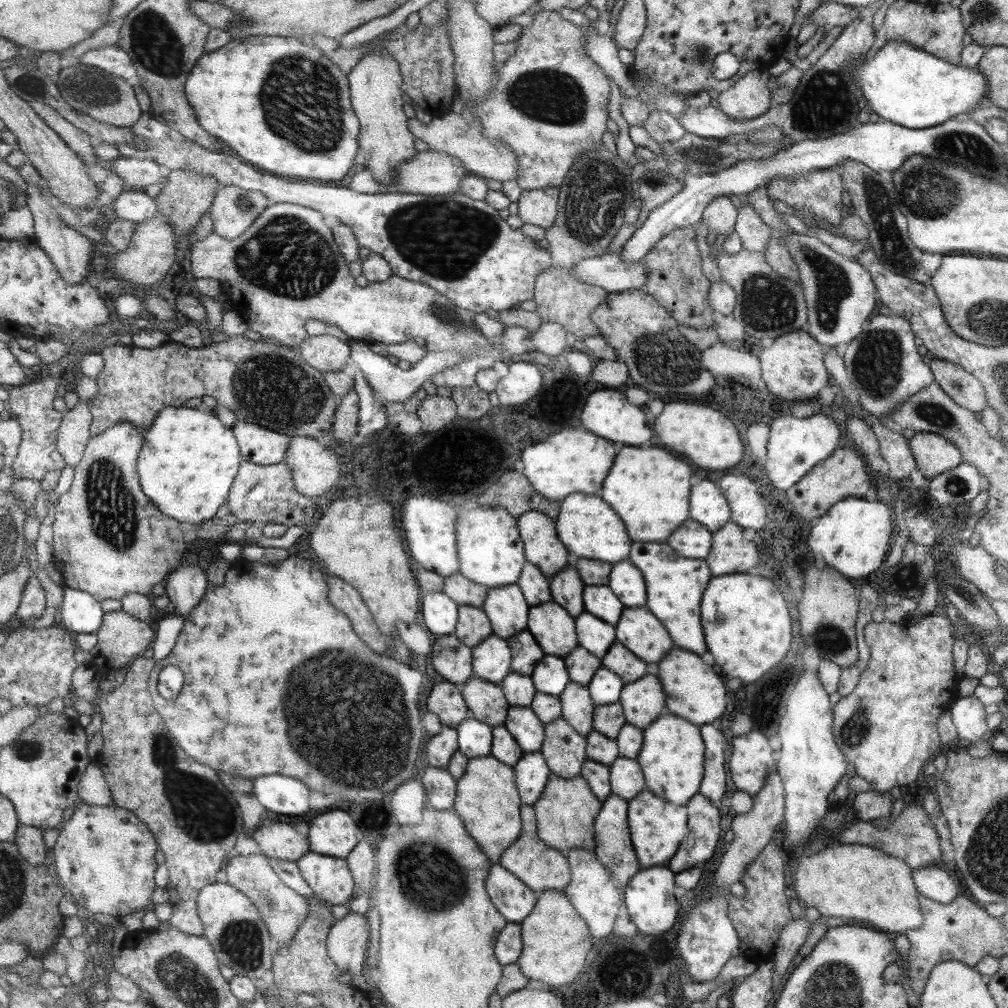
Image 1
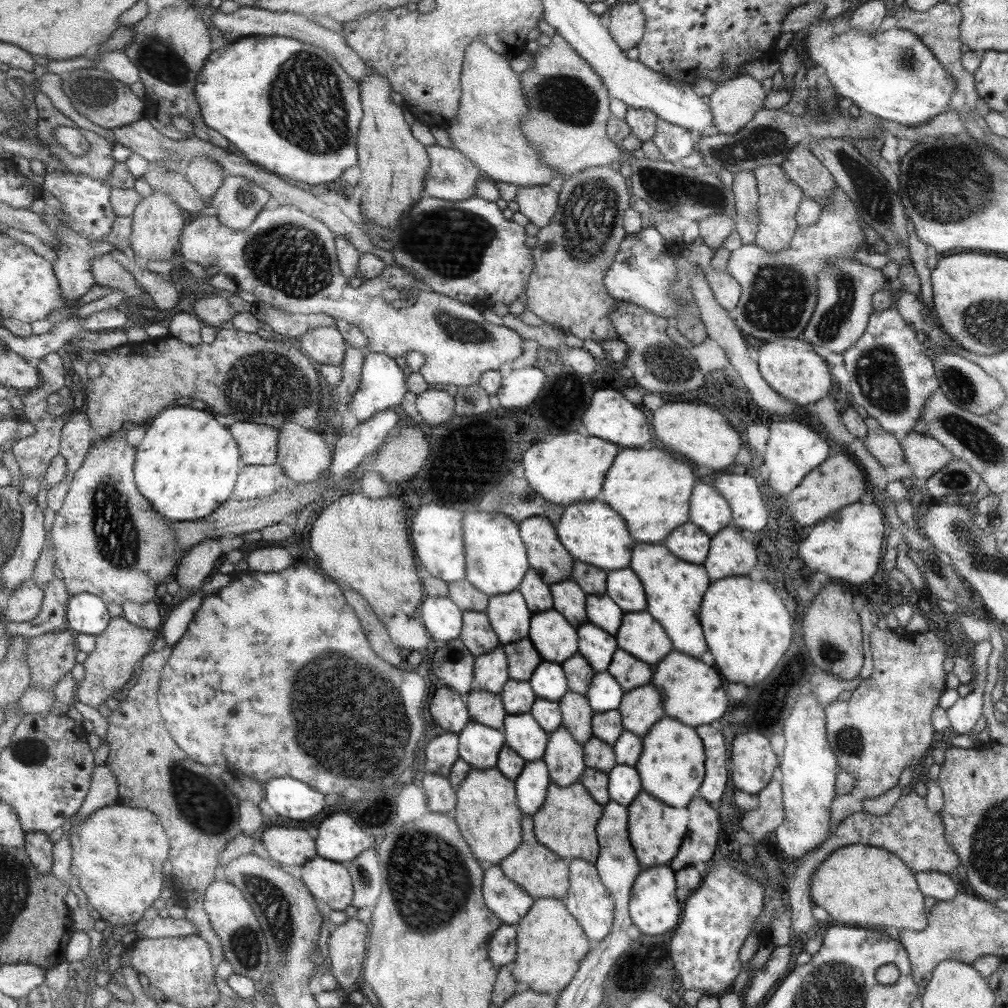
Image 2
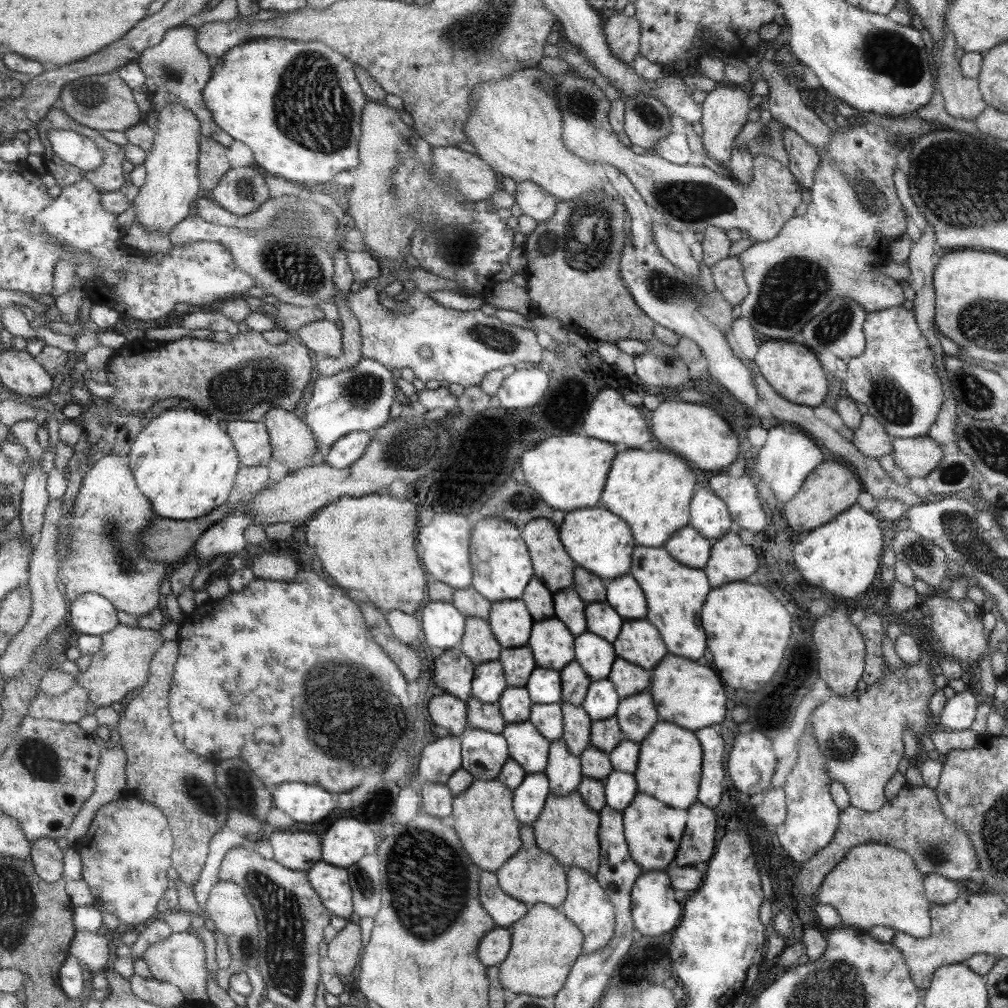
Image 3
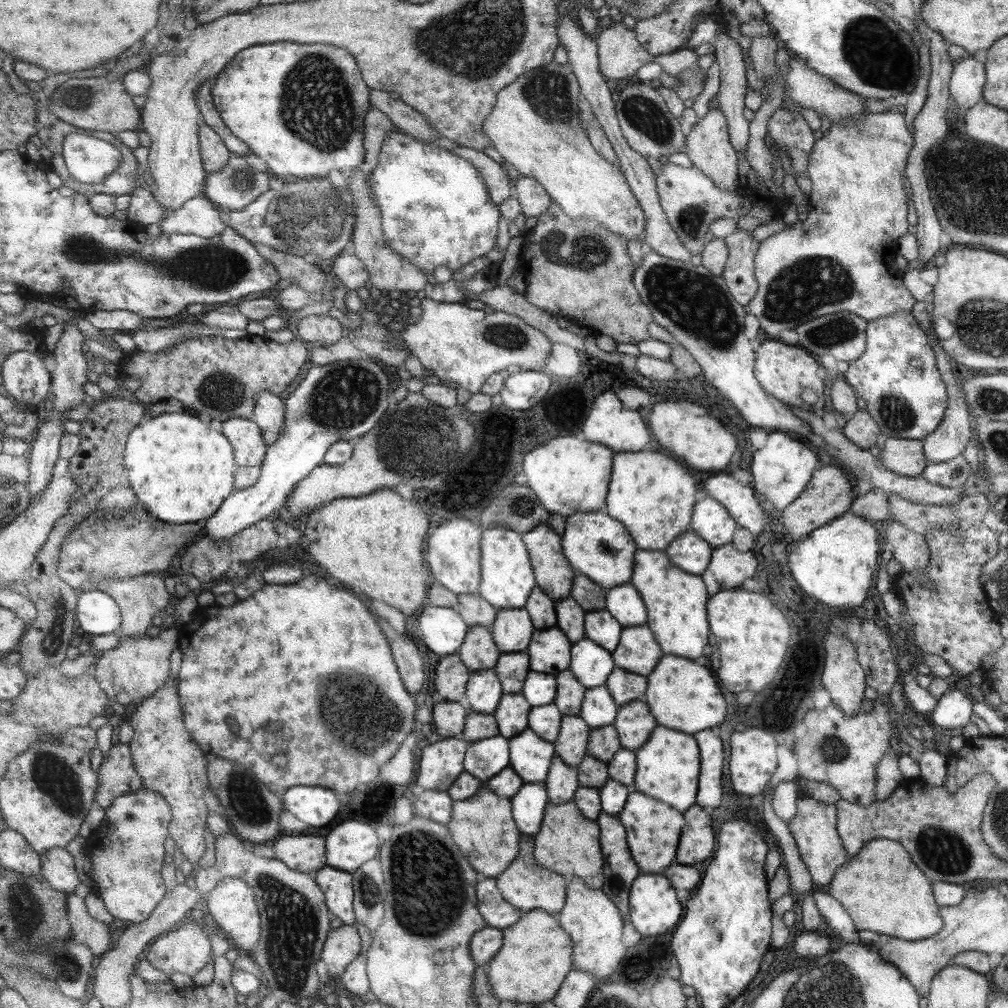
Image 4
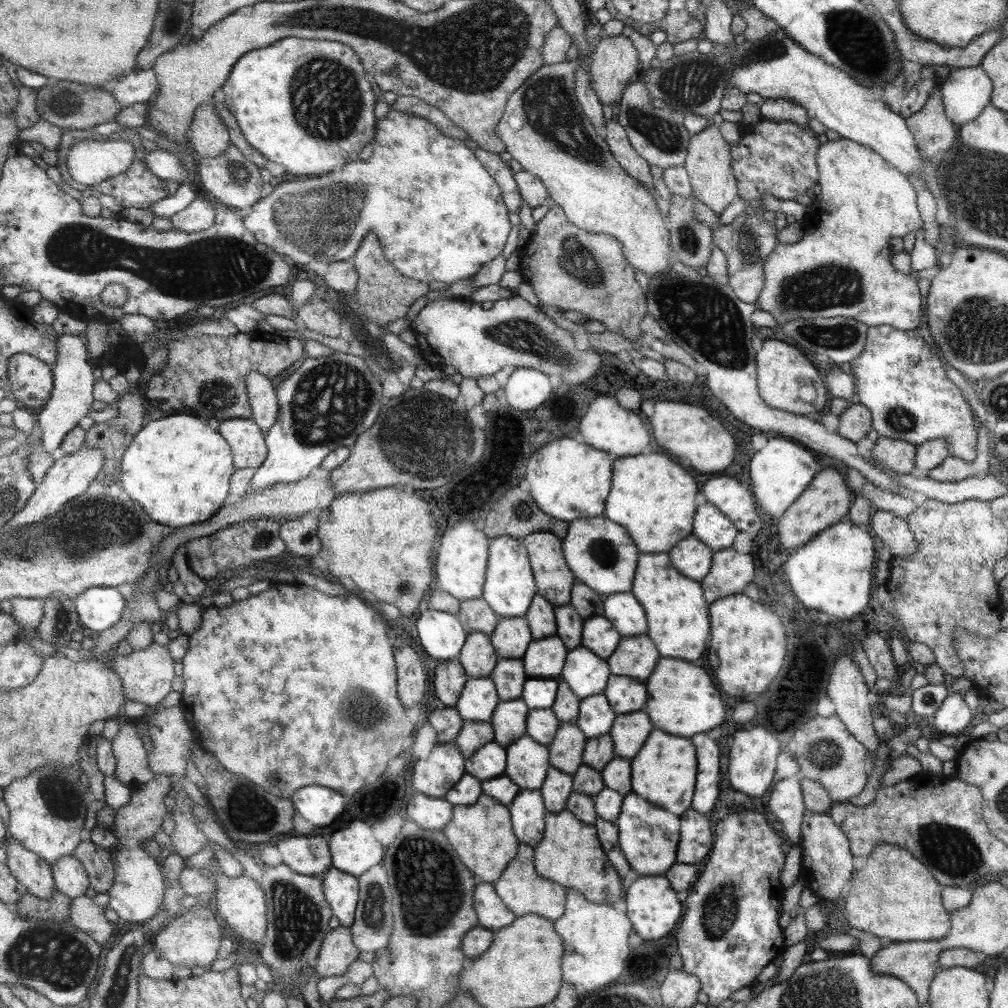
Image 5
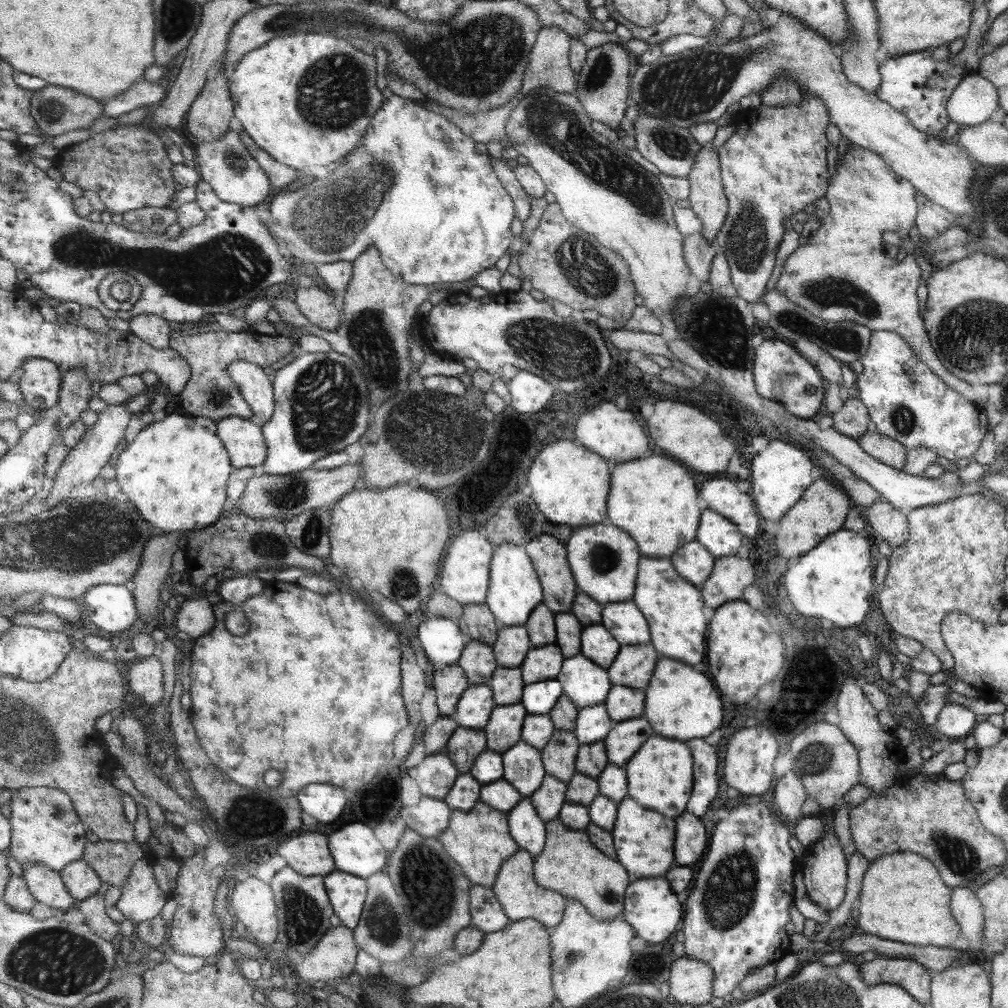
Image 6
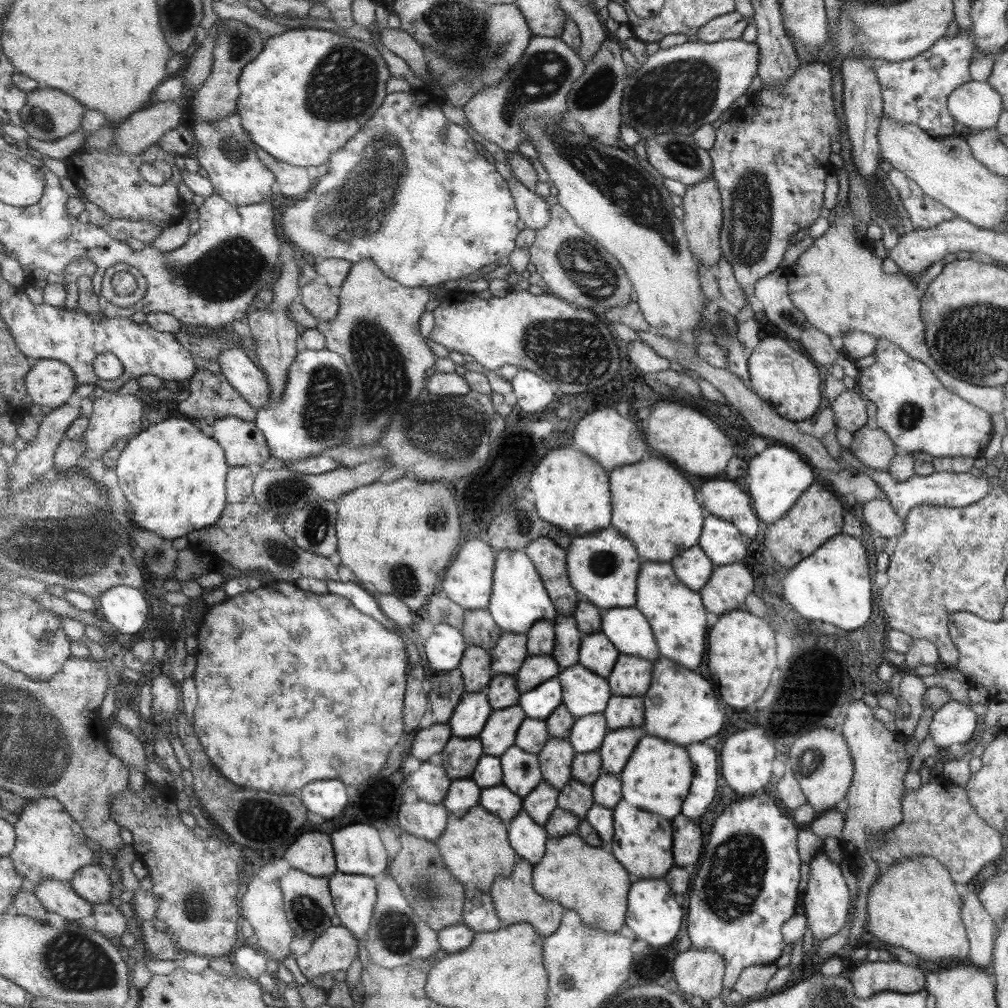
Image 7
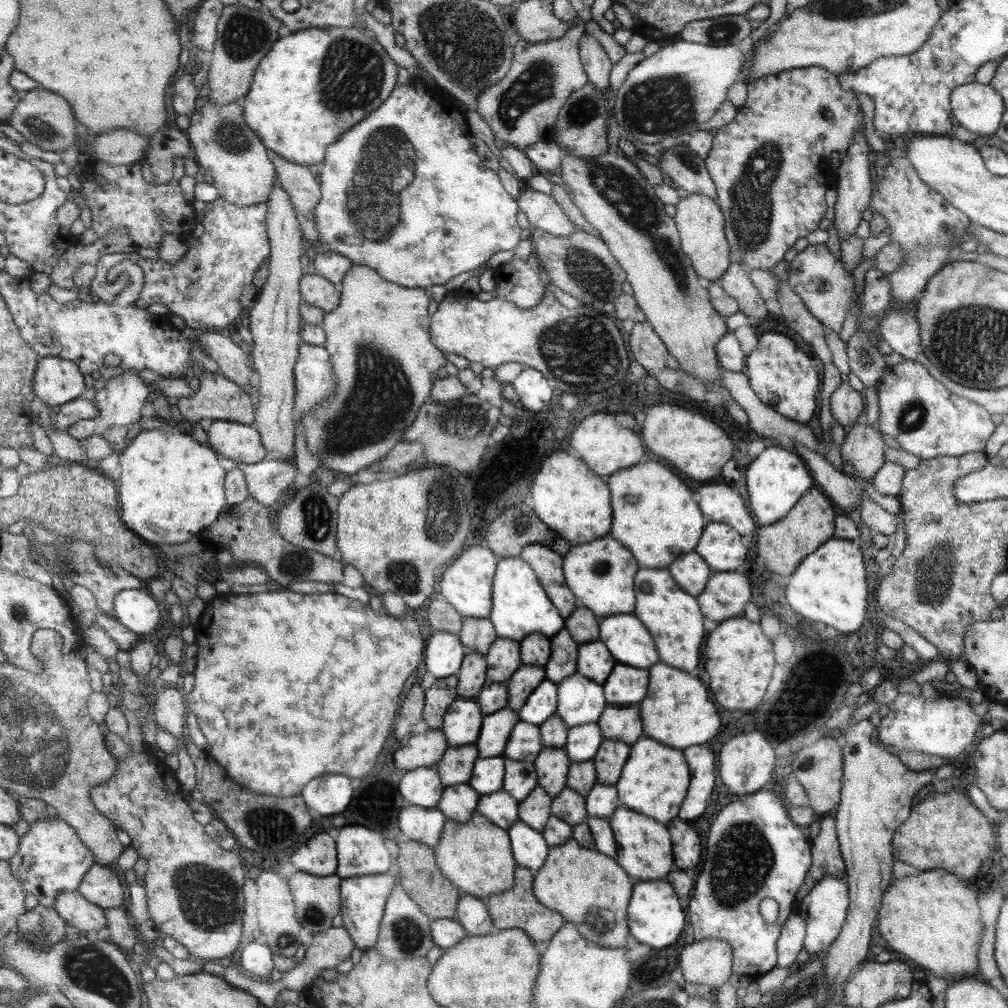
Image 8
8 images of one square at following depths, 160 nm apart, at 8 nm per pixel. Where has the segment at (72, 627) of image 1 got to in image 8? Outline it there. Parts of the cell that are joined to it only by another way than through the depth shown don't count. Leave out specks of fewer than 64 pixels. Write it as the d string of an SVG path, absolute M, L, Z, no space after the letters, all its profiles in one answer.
M144 588L125 589L115 600L115 618L135 635L149 634L155 630L161 618L157 600Z

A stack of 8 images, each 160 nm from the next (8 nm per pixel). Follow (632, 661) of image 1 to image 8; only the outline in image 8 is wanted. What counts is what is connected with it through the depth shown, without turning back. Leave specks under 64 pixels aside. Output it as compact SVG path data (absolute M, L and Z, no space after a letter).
M633 704L625 707L607 705L596 723L603 739L620 740L631 746L641 736L639 708Z

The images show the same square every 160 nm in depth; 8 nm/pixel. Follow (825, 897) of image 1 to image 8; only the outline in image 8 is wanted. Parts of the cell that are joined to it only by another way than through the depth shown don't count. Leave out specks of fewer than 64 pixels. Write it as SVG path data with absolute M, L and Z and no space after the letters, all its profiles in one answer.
M932 868L889 884L880 904L876 928L891 950L907 956L936 978L946 981L977 975L981 924L975 894L953 873Z

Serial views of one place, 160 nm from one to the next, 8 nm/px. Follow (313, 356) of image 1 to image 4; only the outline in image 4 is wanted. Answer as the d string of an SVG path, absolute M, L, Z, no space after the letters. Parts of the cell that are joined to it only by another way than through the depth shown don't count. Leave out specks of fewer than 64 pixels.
M325 311L322 315L308 315L299 321L298 334L313 345L328 347L337 344L347 335L339 320L332 318Z

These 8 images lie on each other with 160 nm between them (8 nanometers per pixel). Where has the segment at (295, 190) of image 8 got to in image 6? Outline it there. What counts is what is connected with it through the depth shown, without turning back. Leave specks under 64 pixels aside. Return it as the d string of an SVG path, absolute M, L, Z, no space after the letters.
M244 128L239 133L241 140L244 140L245 146L249 149L249 153L253 154L253 159L259 162L259 165L268 173L271 184L276 191L282 191L284 186L291 184L299 176L295 169L289 168L281 162L275 162L275 159L266 150L263 150Z

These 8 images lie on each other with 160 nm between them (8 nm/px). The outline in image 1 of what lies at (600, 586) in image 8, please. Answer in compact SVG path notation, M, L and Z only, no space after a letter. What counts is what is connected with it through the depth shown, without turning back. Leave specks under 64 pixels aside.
M576 492L569 495L561 501L556 520L557 537L575 558L597 559L611 565L627 558L631 540L625 534L623 522L598 494Z

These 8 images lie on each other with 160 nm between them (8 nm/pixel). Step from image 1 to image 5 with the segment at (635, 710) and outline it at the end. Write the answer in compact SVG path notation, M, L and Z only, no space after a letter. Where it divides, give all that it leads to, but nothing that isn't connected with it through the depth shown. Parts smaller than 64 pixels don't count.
M645 709L616 715L608 732L612 736L615 757L632 759L644 746L651 728L653 726L645 714Z

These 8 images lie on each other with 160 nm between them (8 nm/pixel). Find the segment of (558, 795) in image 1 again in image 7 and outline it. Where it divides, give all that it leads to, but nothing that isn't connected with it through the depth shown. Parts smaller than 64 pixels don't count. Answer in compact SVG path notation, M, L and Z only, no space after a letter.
M577 834L548 838L541 862L534 865L534 887L547 900L573 909L591 928L617 932L625 926L625 894L631 888L627 870L606 847L585 844Z

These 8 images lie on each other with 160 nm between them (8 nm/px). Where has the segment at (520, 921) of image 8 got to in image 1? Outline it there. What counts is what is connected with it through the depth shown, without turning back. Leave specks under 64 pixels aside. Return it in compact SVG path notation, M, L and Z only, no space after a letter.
M523 804L521 812L524 832L521 833L520 839L504 852L499 863L525 881L537 894L544 890L563 891L563 886L568 886L571 882L571 869L557 849L549 848L541 840L535 807Z

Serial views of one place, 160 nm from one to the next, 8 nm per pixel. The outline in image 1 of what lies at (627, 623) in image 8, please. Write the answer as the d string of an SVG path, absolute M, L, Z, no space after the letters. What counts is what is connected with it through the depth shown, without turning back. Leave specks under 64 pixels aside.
M627 560L613 564L613 576L609 576L608 587L624 603L625 607L645 604L645 582L641 572Z

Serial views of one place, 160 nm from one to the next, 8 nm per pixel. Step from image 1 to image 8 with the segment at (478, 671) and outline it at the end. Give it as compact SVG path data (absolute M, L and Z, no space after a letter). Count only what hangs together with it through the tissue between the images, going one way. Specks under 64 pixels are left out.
M459 698L445 715L444 728L451 747L473 745L481 736L485 714L477 698Z

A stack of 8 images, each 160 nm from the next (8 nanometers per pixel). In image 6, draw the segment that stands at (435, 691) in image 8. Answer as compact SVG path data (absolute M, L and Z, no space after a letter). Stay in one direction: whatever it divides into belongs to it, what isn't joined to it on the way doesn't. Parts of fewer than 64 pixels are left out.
M443 665L436 667L433 688L438 694L438 705L443 716L455 714L464 692L471 686L466 670L460 665Z

